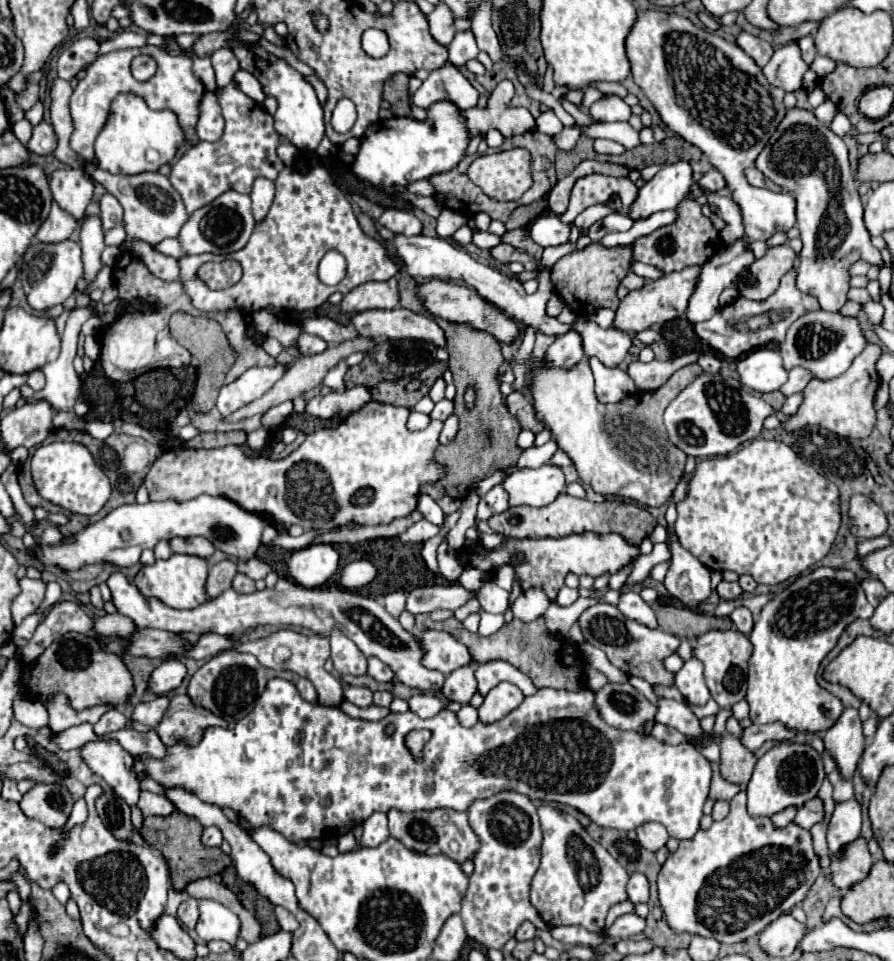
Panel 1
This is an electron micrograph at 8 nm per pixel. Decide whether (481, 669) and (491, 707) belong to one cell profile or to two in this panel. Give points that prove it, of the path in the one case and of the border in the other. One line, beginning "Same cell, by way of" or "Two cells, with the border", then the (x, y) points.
Two cells, with the border (485, 697), (500, 682), (510, 682), (510, 684), (517, 686), (524, 693), (525, 697)

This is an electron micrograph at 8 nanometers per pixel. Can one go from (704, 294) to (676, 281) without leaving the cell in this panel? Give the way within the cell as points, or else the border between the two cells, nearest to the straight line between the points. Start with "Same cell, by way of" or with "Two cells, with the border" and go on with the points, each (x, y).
Two cells, with the border (685, 316), (686, 310), (688, 309), (689, 299), (692, 297), (693, 291), (696, 289), (697, 279), (700, 279), (702, 266)

